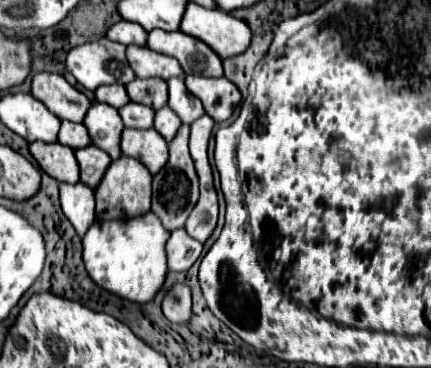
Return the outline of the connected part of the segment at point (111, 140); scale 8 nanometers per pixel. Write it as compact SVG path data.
M93 101L87 115L85 115L83 125L89 131L91 141L97 147L101 147L103 151L107 151L111 155L111 159L121 155L119 133L123 131L123 121L121 121L115 107L107 105L107 103Z

